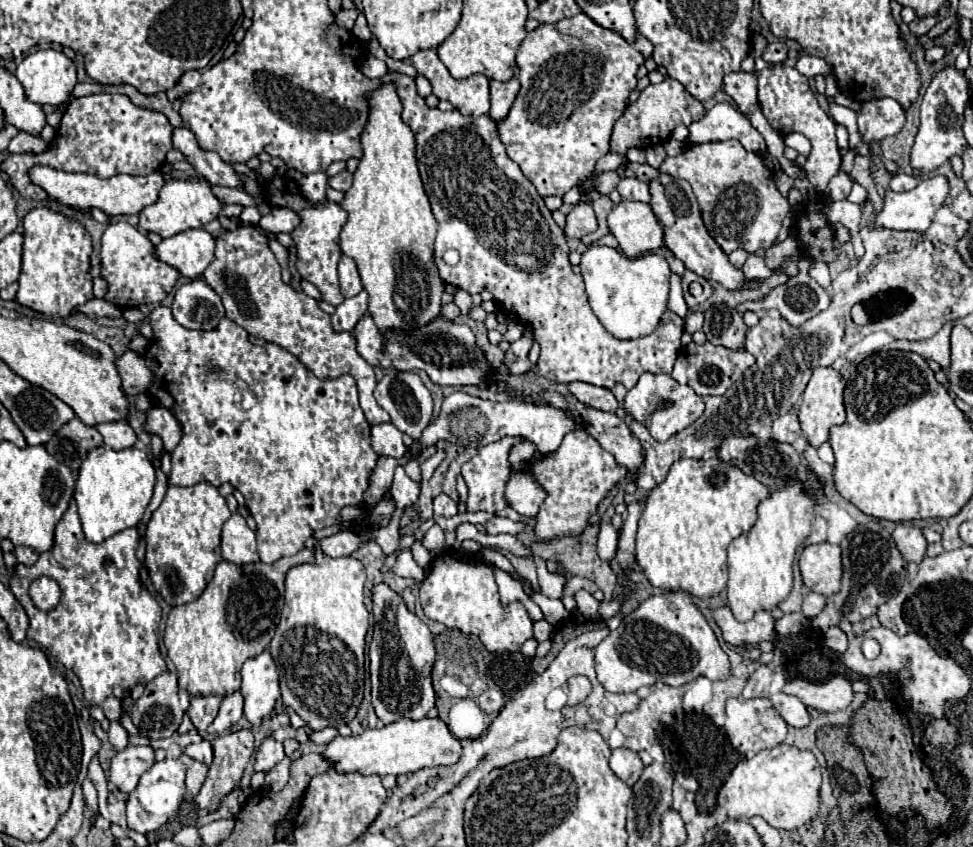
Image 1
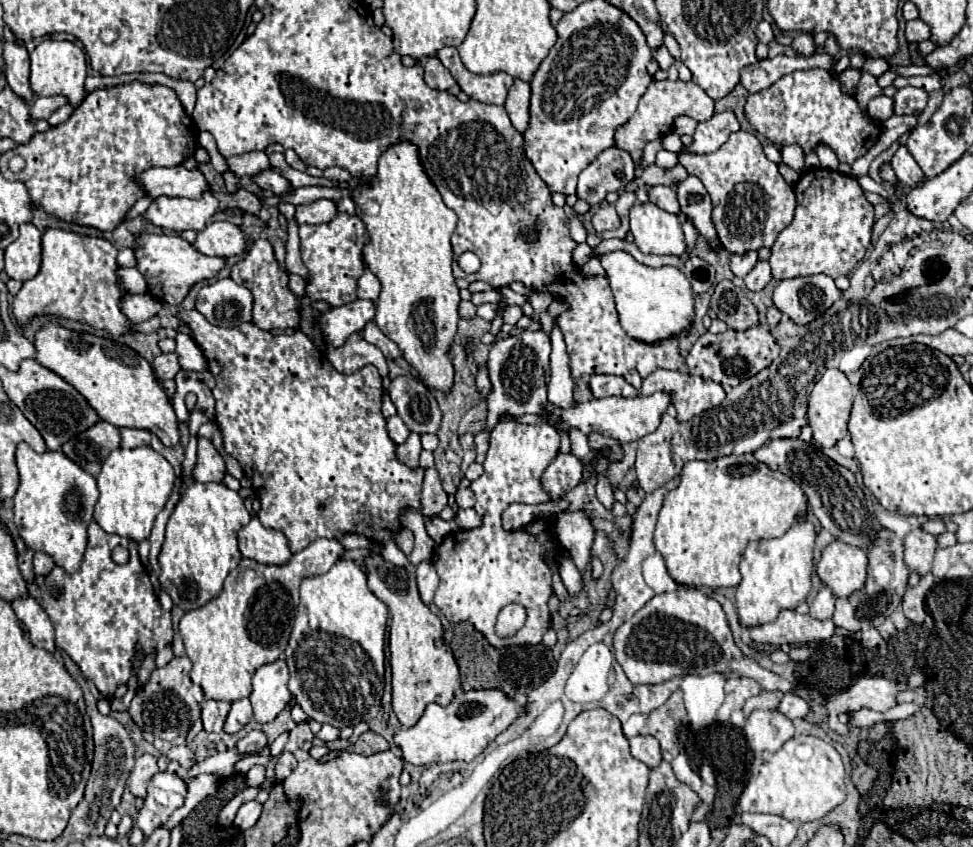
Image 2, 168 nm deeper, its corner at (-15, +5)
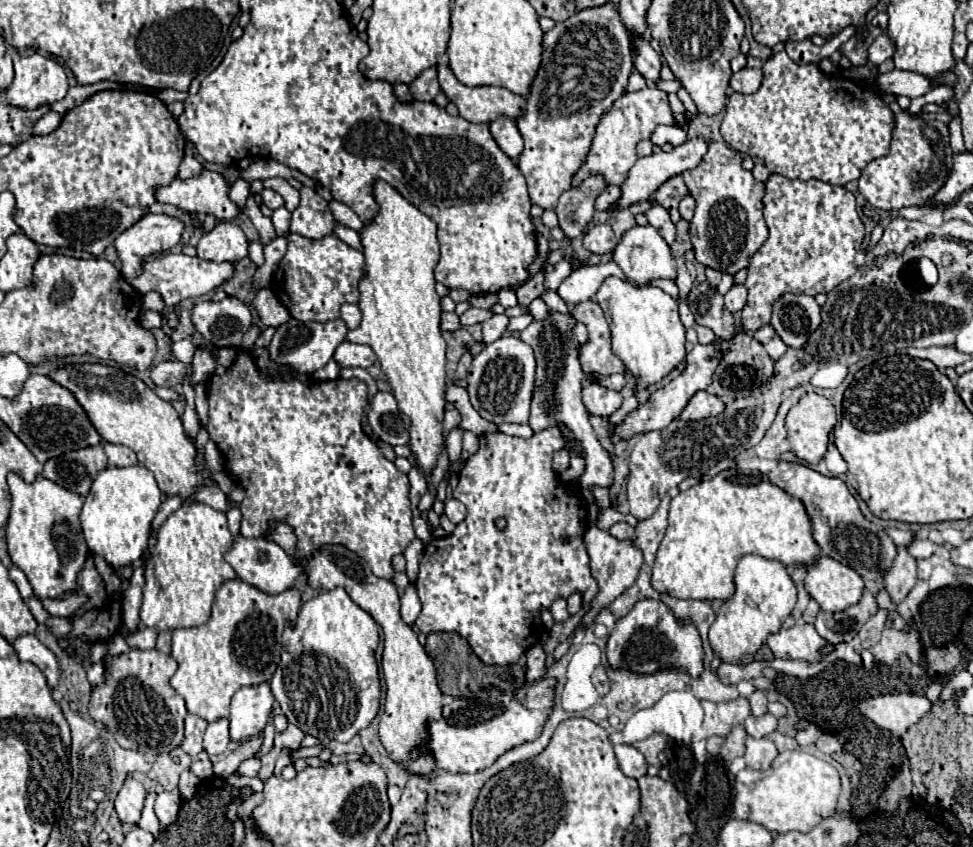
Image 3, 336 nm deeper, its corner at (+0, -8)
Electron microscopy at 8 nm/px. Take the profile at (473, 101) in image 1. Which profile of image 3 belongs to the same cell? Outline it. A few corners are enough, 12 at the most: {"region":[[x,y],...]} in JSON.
{"region":[[446,63],[438,81],[460,115],[492,123],[520,117],[524,97],[502,87],[466,87]]}

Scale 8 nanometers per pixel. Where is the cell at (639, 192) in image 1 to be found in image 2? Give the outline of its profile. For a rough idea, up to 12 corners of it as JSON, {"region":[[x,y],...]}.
{"region":[[653,186],[649,200],[669,214],[681,214],[671,186]]}

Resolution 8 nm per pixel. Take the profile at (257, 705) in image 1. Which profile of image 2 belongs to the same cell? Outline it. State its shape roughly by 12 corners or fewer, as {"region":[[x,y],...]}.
{"region":[[279,658],[253,674],[253,718],[271,722],[291,700]]}

